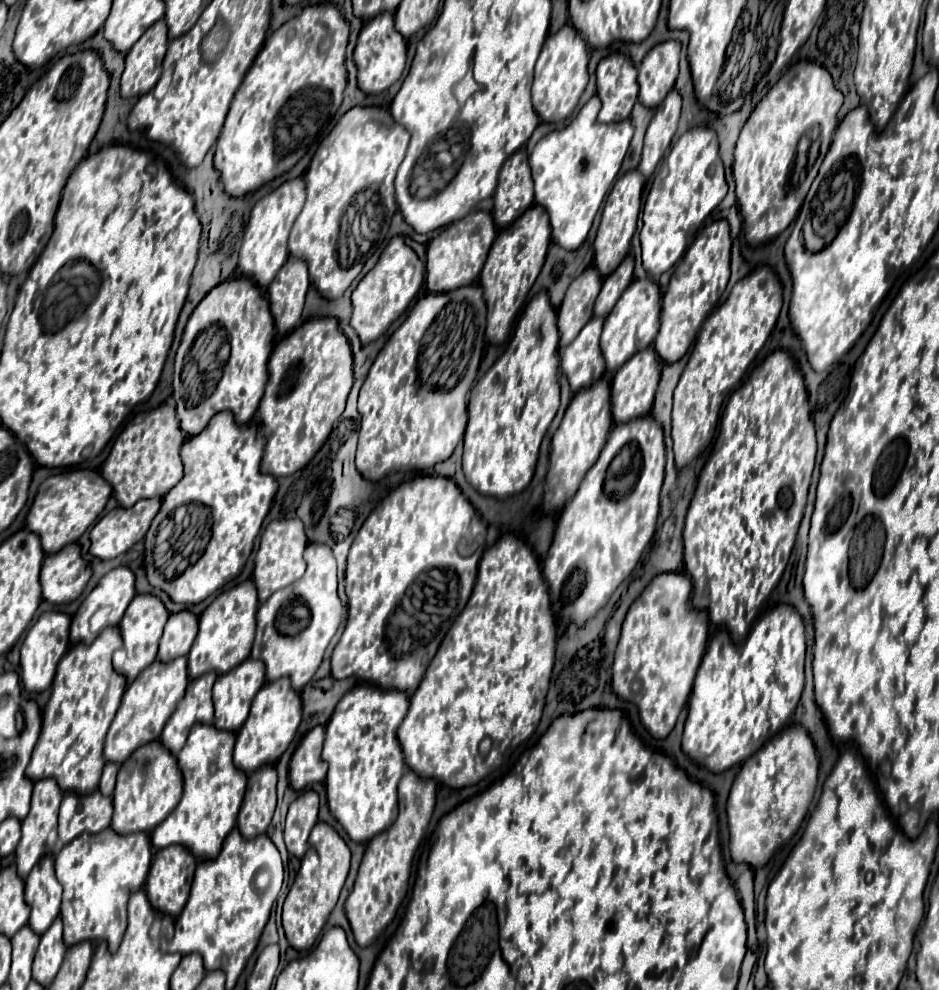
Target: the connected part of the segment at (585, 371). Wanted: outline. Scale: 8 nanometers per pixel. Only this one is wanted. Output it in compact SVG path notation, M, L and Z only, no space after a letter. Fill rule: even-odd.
M593 316L579 332L579 336L561 350L561 372L567 376L571 390L591 386L605 372L605 360L599 348L603 318Z

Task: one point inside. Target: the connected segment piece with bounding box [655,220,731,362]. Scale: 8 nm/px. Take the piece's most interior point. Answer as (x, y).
(699, 279)

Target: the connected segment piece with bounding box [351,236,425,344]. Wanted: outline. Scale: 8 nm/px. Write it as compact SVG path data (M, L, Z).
M393 236L387 248L383 250L383 254L379 256L375 268L361 278L361 282L351 294L353 300L351 326L359 334L363 344L377 340L389 328L389 324L407 310L407 306L417 296L423 284L423 272L425 272L425 264L419 260L413 248L409 248L401 236Z

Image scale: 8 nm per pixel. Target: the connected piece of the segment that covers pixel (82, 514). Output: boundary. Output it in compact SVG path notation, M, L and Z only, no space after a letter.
M71 470L49 476L41 482L33 506L27 514L27 528L41 538L45 554L61 550L65 544L77 542L79 536L97 520L111 496L111 486L95 470Z

